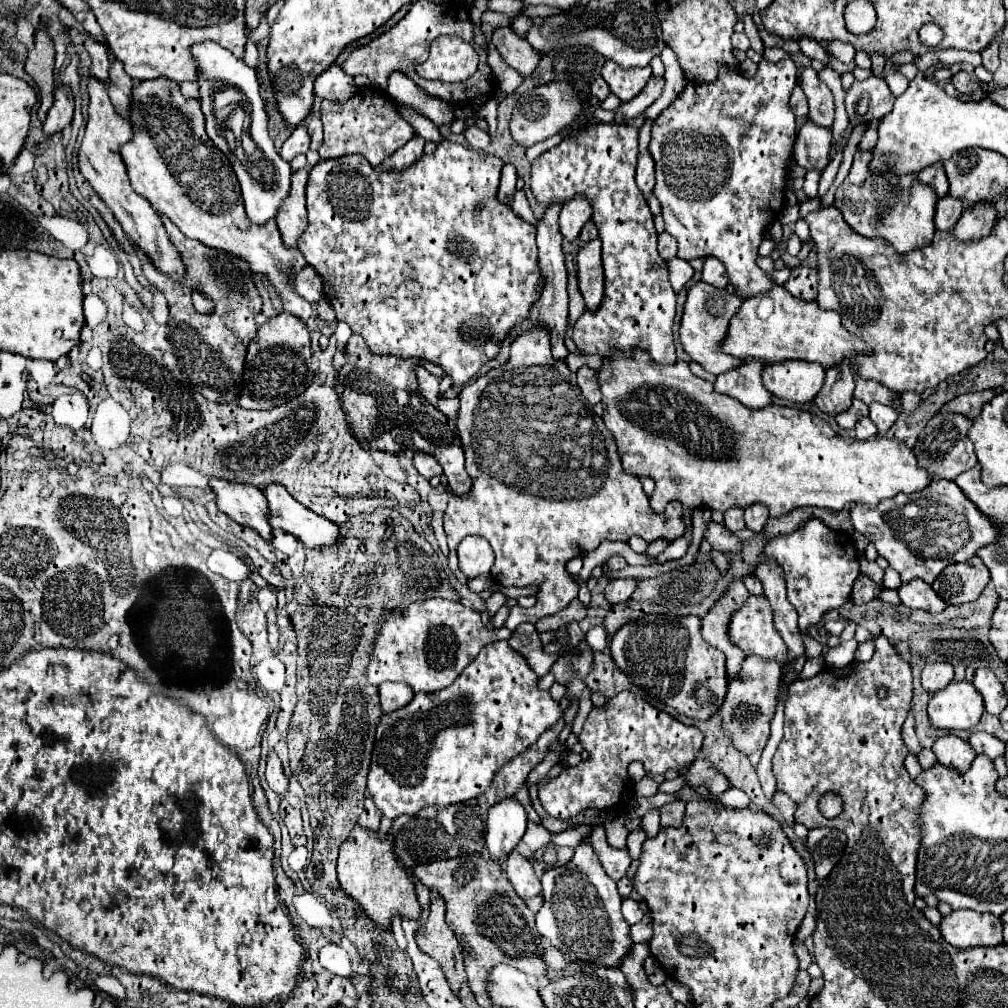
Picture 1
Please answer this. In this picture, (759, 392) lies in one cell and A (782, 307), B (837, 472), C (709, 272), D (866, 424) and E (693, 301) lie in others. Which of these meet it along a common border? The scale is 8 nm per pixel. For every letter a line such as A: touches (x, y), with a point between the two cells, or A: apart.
A: touches (754, 359)
B: touches (739, 400)
C: apart
D: apart
E: touches (730, 369)

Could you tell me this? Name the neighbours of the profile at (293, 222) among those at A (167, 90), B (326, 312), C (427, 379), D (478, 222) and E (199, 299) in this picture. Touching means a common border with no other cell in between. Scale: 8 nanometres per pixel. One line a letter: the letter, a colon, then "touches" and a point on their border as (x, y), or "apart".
A: touches (281, 235)
B: apart
C: apart
D: touches (305, 207)
E: apart

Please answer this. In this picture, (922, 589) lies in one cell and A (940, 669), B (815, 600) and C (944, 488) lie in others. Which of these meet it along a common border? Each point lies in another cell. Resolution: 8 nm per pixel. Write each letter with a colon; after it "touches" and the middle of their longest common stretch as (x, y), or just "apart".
A: apart
B: apart
C: touches (918, 578)

